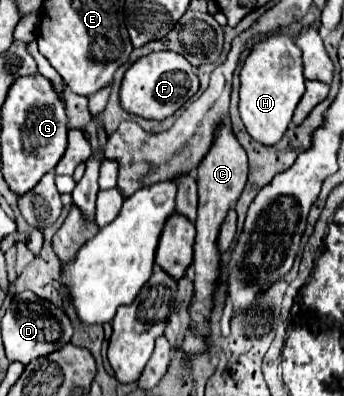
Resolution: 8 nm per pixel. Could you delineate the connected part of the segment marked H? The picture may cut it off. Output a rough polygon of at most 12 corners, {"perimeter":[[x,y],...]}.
{"perimeter":[[290,36],[252,46],[240,118],[260,144],[282,140],[304,94]]}

